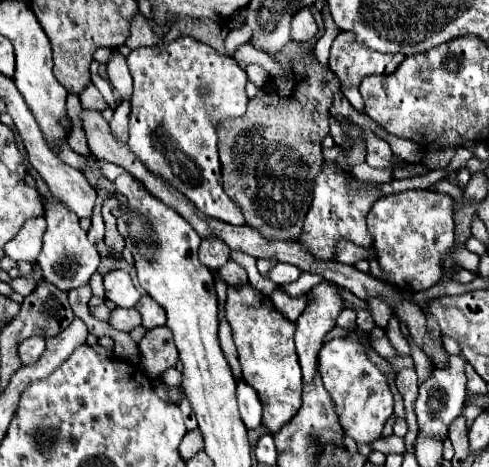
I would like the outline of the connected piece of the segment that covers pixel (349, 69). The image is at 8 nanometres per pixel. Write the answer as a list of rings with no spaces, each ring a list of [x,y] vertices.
[[[339,32],[337,38],[333,40],[333,46],[331,46],[329,68],[339,76],[343,96],[351,102],[351,106],[353,106],[357,112],[363,112],[363,100],[361,100],[361,94],[359,94],[359,84],[361,84],[361,80],[363,80],[365,76],[369,76],[369,74],[391,74],[391,72],[395,72],[397,66],[403,62],[403,58],[405,58],[405,56],[401,56],[401,54],[379,54],[379,52],[367,48],[365,44],[355,42],[353,32]]]

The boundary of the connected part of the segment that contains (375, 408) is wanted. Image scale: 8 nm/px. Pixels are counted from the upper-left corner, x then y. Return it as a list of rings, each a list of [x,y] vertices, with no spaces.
[[[333,338],[323,344],[319,352],[319,374],[325,390],[329,392],[339,424],[347,436],[357,444],[373,442],[381,436],[381,430],[393,414],[393,394],[385,374],[369,360],[363,340],[355,338]]]

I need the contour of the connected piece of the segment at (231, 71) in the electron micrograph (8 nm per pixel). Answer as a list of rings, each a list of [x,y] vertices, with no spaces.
[[[179,36],[177,40],[155,46],[155,48],[137,48],[127,56],[127,66],[133,76],[133,94],[131,94],[131,114],[129,114],[129,150],[165,182],[173,184],[185,198],[189,198],[197,210],[203,214],[223,220],[227,224],[243,226],[241,210],[225,194],[221,186],[221,162],[217,154],[217,122],[227,118],[237,118],[245,114],[249,102],[245,94],[247,74],[231,56],[217,54],[209,44],[203,44],[191,36]]]

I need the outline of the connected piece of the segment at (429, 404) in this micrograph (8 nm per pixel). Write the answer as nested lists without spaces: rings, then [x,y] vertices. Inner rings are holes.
[[[451,356],[449,358],[449,368],[445,370],[433,370],[433,376],[425,382],[419,384],[419,394],[415,400],[415,414],[417,414],[417,424],[419,424],[419,436],[435,438],[435,440],[445,440],[449,424],[463,412],[465,408],[465,360],[461,356]]]

